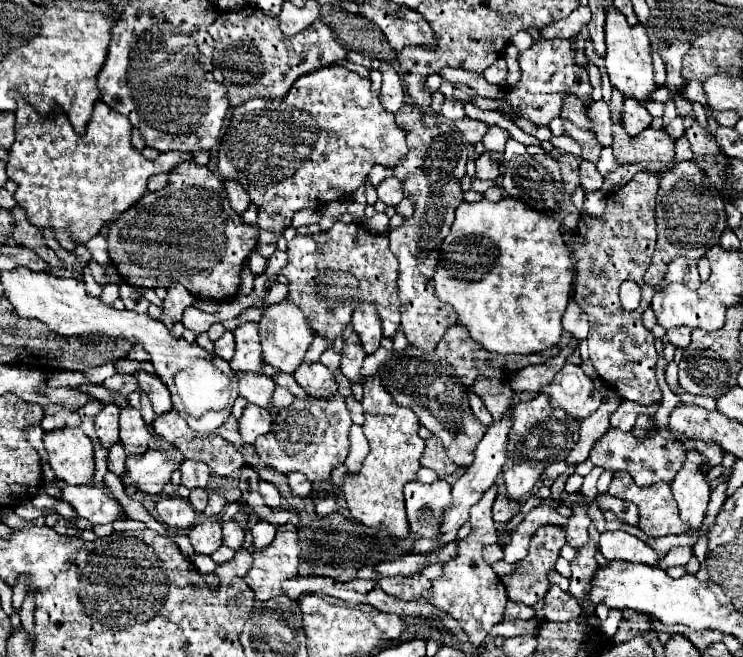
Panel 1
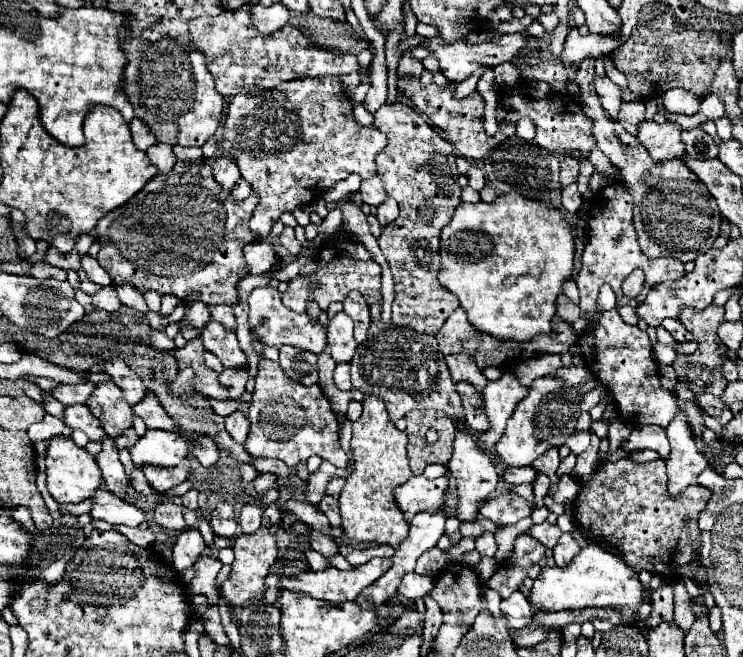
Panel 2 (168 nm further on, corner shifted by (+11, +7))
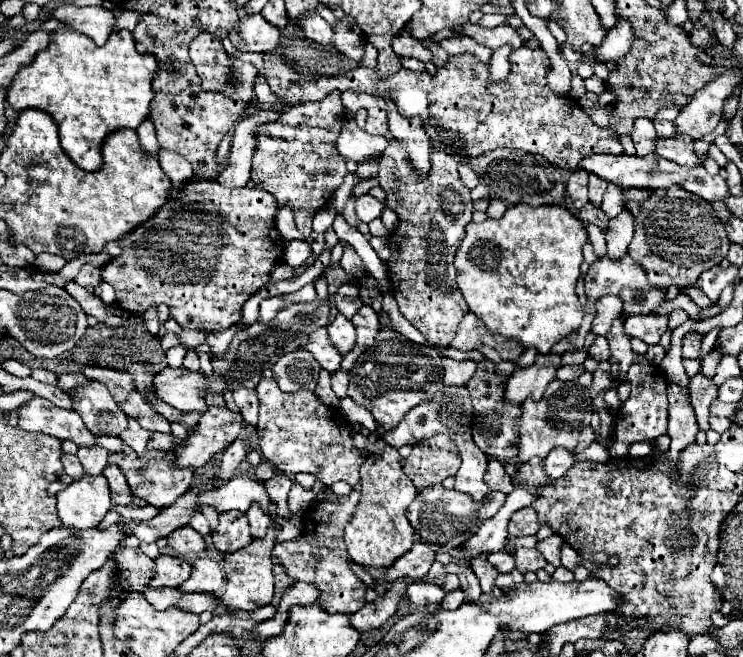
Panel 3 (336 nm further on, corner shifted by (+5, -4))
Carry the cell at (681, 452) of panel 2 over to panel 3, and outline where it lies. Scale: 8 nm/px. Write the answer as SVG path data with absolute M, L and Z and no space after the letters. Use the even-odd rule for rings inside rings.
M669 382L667 386L667 398L669 398L669 438L671 438L671 448L669 456L673 460L679 460L681 452L689 446L695 444L695 434L699 432L695 412L687 400L687 392L675 384Z

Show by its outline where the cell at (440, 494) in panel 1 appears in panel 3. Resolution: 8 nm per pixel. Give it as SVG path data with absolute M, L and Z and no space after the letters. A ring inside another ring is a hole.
M441 484L439 486L429 486L423 488L415 500L411 502L411 506L407 508L407 518L413 526L413 530L417 532L417 536L421 538L421 542L427 544L437 544L445 550L463 544L465 540L469 540L469 536L473 536L479 528L479 524L485 518L491 518L497 514L497 510L505 504L505 494L503 492L491 492L491 496L487 496L487 500L483 502L475 502L469 500L467 494L457 492L457 490L447 490Z

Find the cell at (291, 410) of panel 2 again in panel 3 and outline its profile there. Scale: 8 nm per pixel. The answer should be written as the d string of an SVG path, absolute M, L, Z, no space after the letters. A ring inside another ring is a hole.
M263 378L257 384L257 394L261 404L257 424L259 448L281 474L309 472L329 486L337 480L345 480L351 486L359 482L359 450L353 444L349 428L313 392L283 392L273 378Z

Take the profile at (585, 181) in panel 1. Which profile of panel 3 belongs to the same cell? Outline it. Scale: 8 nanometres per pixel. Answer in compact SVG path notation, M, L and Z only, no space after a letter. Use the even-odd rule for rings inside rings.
M589 174L589 202L599 208L601 206L601 200L603 200L603 194L607 190L607 182L601 180L599 176L595 174Z

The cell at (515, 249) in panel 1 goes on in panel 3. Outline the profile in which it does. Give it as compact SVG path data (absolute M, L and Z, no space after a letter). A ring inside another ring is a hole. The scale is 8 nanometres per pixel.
M525 204L509 206L503 218L487 218L465 226L465 238L455 254L457 284L469 310L483 320L489 332L515 338L523 348L537 348L547 354L555 342L577 330L583 320L583 306L575 294L579 266L583 262L583 244L587 240L585 226L563 204L531 208Z

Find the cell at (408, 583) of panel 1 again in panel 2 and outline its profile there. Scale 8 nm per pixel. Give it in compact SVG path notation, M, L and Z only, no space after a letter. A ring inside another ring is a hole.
M407 573L403 577L403 583L399 587L399 595L415 601L419 597L425 597L433 589L433 577L417 575L417 573Z

